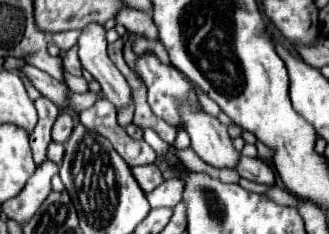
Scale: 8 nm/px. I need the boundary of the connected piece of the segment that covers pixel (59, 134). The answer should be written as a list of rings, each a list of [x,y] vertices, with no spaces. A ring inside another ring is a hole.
[[[62,111],[62,113],[58,115],[54,127],[52,127],[52,139],[58,141],[58,143],[62,143],[62,141],[66,141],[66,139],[70,137],[72,129],[74,129],[74,119],[72,119],[72,115],[66,113],[66,111]]]

